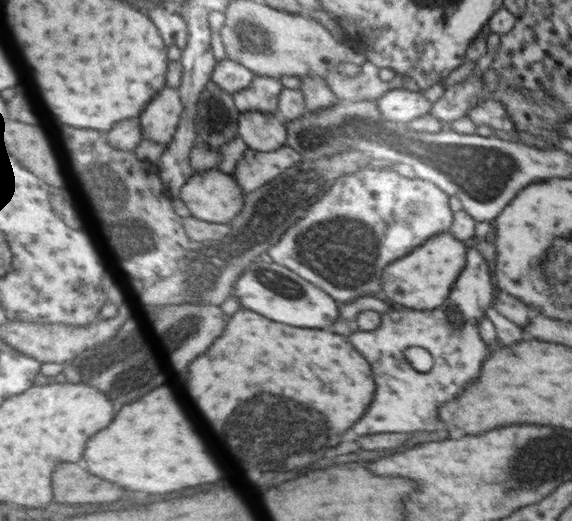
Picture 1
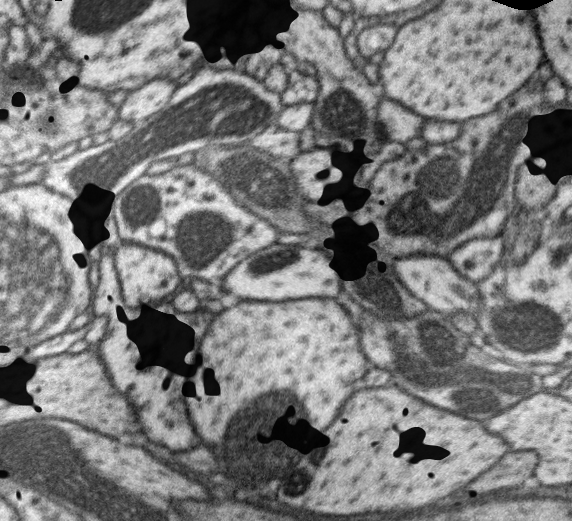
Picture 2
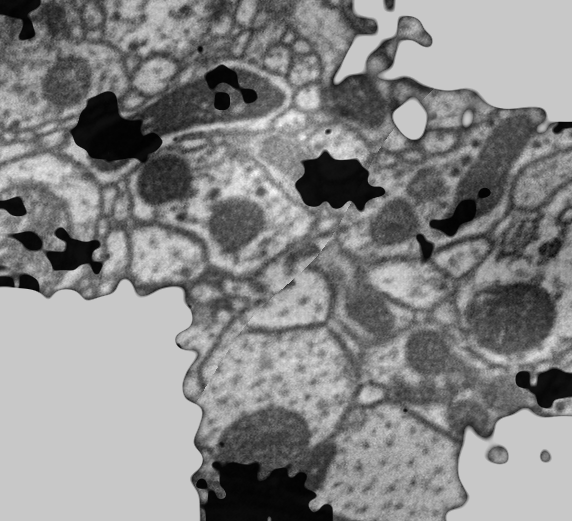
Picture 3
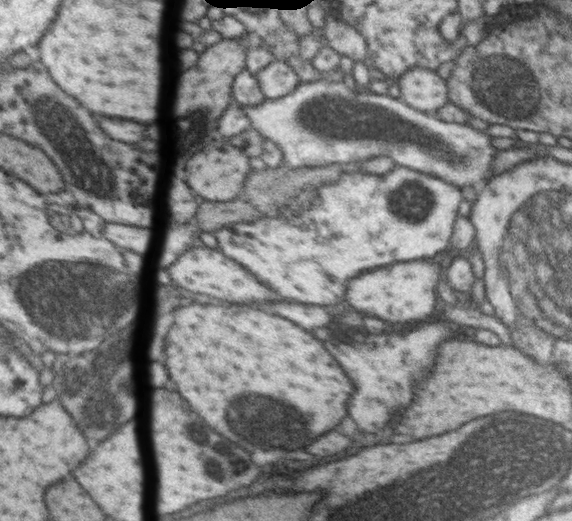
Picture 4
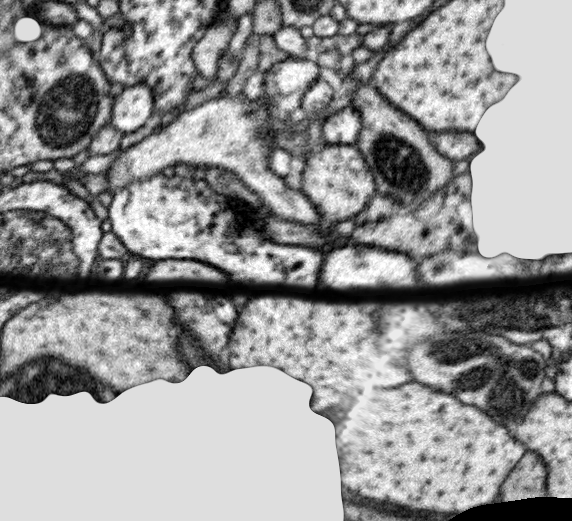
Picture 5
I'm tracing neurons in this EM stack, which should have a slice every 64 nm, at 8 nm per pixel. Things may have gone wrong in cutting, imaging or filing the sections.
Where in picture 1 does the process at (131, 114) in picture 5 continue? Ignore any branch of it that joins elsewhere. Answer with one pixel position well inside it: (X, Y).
(398, 105)

